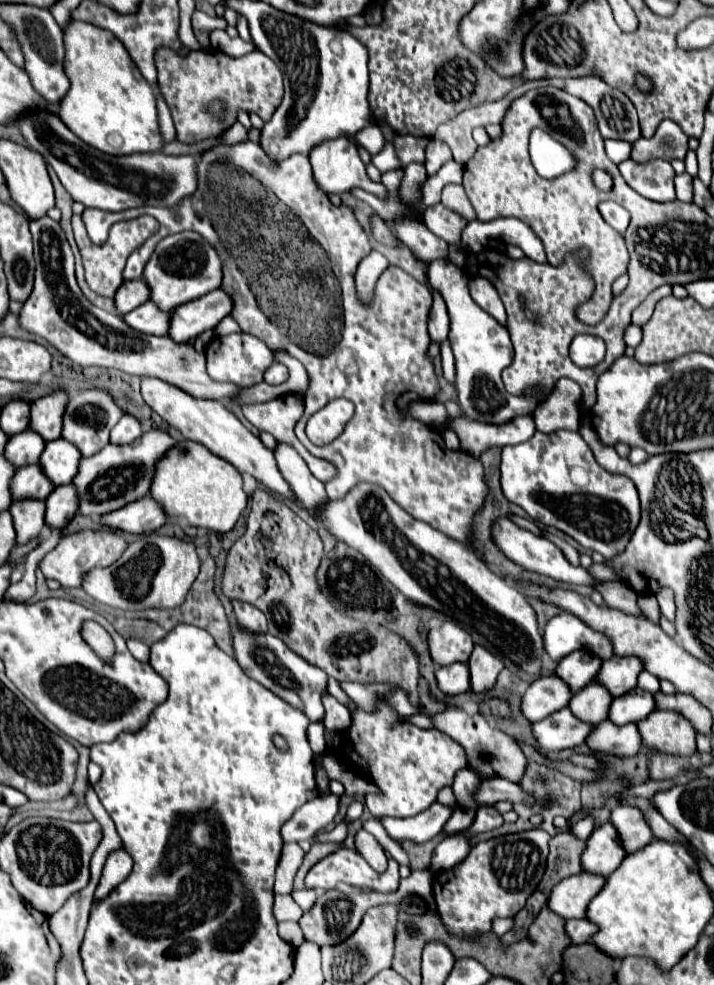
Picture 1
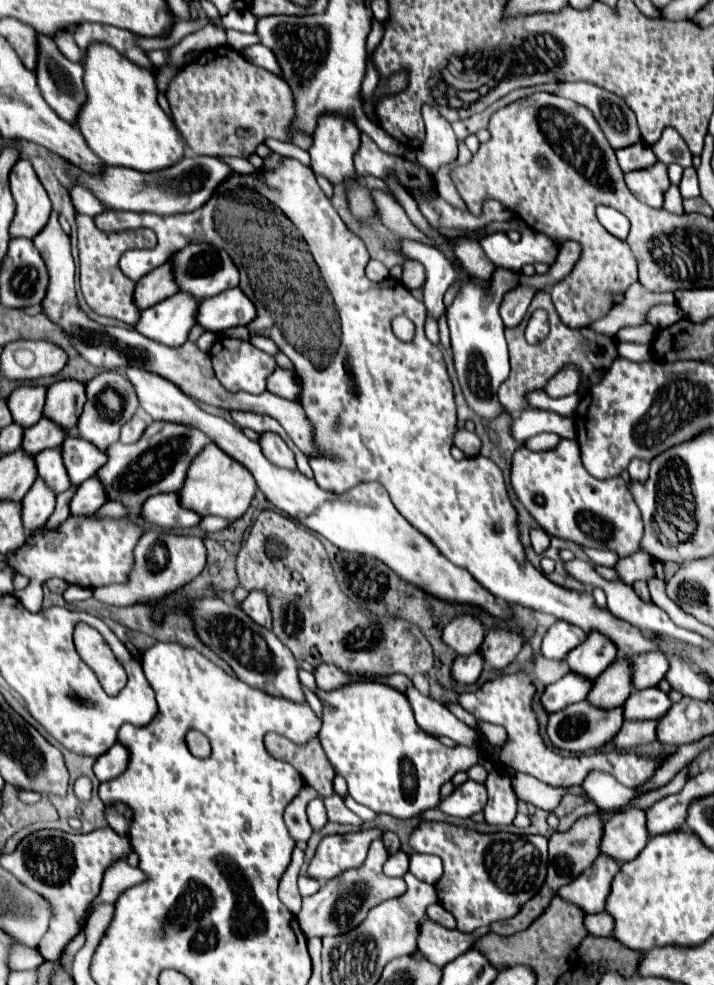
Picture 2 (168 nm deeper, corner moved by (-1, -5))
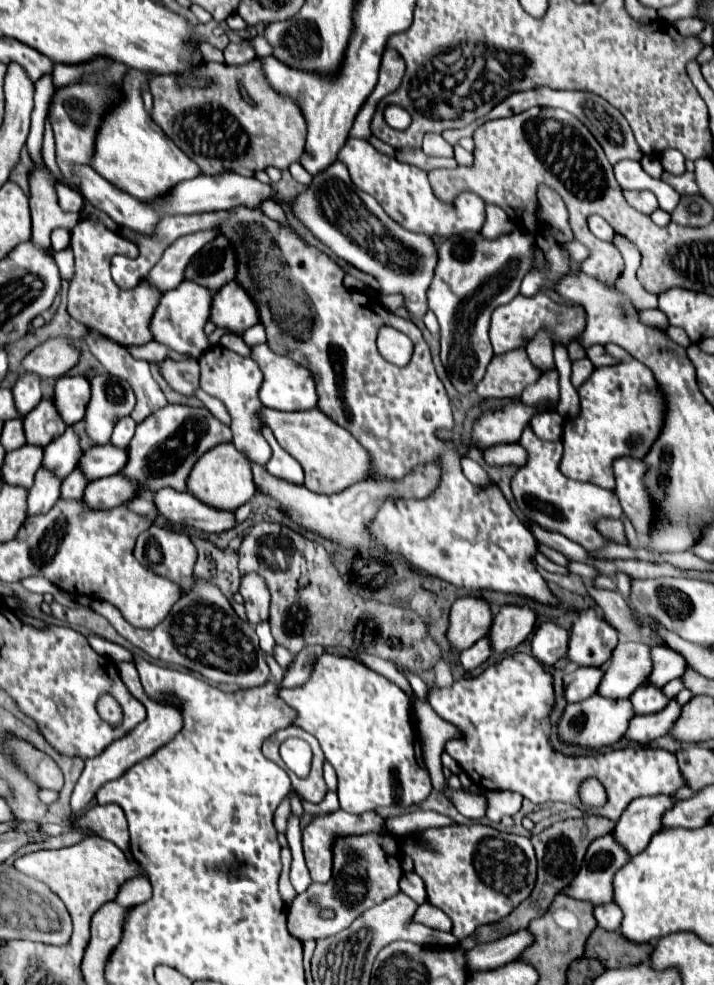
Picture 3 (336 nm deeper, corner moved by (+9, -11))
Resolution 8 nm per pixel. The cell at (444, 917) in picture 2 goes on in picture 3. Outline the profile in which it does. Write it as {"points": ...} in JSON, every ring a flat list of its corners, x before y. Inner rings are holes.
{"points":[[425,902,425,904,421,904,417,908,415,920,421,922,421,924,425,924,425,926,429,926,429,928,451,932,451,920,449,920,449,916,443,910,439,910,433,904,429,904,429,902]]}

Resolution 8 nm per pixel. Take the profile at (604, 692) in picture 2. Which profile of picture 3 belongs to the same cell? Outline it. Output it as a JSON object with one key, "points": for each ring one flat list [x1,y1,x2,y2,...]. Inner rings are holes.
{"points":[[619,640,609,664,605,664,605,676,601,680,599,692,605,698,629,698,637,686,645,684,651,670,649,646]]}

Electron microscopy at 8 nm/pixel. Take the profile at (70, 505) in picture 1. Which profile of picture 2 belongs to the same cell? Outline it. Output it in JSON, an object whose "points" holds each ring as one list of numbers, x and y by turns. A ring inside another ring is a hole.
{"points":[[91,478,77,486,71,498,71,516,91,516,101,504,105,504,105,492,99,480]]}

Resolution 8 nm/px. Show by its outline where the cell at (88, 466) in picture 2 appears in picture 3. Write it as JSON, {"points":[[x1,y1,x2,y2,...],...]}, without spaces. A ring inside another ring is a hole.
{"points":[[113,444,93,446,83,452,79,468,87,474,87,478,97,480,123,470,123,466,127,464,127,458,129,458,129,450,117,450,117,446]]}

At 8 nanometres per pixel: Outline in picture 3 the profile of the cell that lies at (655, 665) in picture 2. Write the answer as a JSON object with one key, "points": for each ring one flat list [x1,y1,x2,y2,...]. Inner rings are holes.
{"points":[[655,646,651,650,651,658,653,658,653,672,649,676,649,682,653,682,655,686,665,686,667,682,681,678,685,674,687,662,683,654,679,654,669,646]]}

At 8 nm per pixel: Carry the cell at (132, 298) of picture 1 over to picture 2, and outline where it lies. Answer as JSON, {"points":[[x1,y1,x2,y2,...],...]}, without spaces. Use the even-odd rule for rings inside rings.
{"points":[[163,264,159,268,155,268,153,272,149,272,147,276,143,276,137,286,135,286,135,306,139,310,151,308,151,304,157,304,169,296,173,296,177,292,177,284,173,280,171,274,171,264]]}

